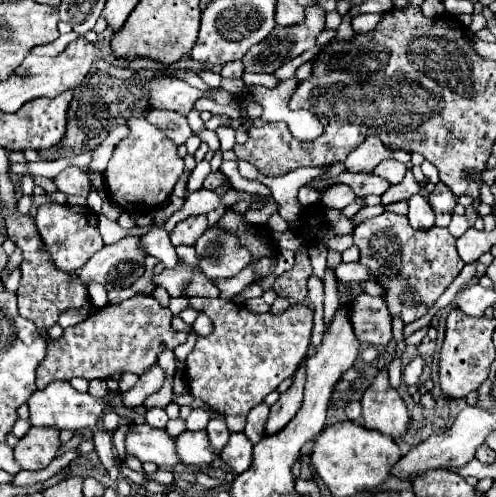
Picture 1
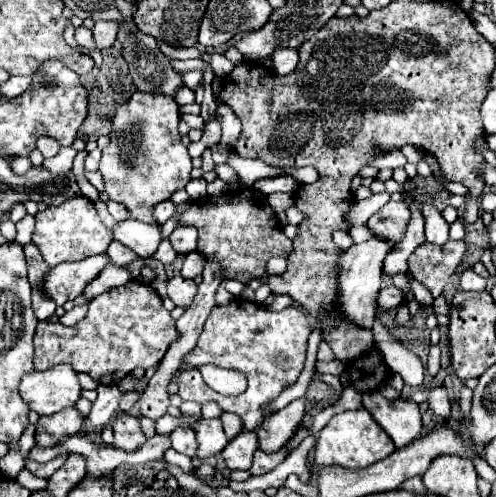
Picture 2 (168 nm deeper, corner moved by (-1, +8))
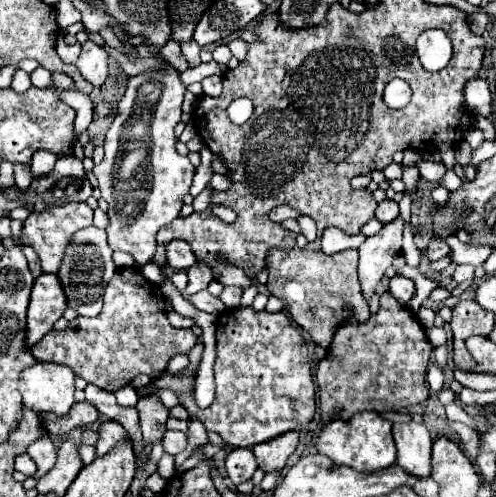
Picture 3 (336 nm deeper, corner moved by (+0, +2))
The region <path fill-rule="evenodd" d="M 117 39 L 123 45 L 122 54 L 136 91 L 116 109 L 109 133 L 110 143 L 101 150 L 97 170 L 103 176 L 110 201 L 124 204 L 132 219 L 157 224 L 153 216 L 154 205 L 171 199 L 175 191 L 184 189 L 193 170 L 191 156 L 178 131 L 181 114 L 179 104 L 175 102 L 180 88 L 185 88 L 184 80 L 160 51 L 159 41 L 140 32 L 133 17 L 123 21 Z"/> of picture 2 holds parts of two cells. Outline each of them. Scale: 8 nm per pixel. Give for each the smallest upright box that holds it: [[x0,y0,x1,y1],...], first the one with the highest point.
[[117,17,185,99],[98,91,193,224]]

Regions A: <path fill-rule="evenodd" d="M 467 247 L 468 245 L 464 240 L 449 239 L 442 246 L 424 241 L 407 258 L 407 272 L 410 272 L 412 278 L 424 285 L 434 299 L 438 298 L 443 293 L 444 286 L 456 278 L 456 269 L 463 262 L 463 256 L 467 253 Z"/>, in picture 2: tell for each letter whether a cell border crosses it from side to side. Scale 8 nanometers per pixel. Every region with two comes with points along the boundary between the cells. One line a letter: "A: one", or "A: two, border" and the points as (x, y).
A: one

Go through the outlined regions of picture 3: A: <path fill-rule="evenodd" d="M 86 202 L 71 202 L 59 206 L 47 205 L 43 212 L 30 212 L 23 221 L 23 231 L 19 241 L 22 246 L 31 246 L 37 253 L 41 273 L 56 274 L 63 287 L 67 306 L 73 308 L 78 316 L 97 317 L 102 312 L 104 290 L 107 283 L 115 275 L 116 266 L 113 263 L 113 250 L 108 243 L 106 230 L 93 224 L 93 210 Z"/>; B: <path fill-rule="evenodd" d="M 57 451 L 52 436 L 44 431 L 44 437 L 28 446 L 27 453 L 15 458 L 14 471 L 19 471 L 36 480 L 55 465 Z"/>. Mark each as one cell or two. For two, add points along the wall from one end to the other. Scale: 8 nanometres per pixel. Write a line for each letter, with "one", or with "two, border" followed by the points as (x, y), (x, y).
A: two, border (92, 225), (79, 229), (70, 238), (56, 273)
B: two, border (28, 453), (37, 468), (31, 476)

